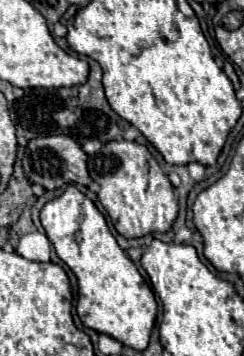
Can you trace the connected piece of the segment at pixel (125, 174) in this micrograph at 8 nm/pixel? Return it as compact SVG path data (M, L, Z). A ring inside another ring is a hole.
M114 140L88 158L88 172L98 182L98 200L106 208L114 228L124 238L140 238L152 232L168 232L178 216L174 186L158 166L156 158L142 144Z

